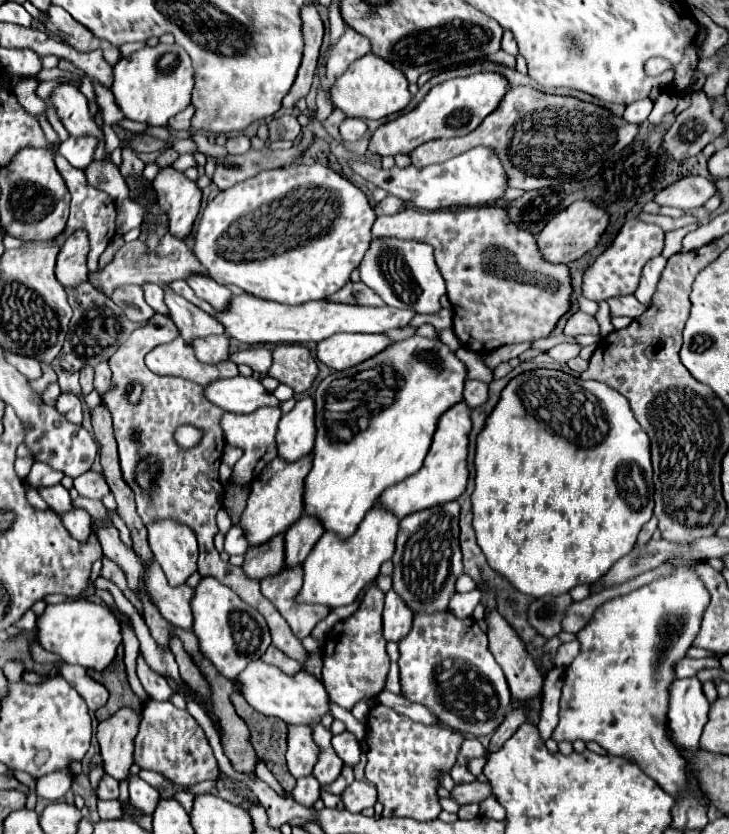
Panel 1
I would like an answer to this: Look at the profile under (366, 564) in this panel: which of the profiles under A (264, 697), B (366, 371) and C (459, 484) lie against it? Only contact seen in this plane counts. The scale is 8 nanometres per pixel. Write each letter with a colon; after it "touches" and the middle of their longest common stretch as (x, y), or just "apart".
A: apart
B: touches (356, 528)
C: touches (389, 510)

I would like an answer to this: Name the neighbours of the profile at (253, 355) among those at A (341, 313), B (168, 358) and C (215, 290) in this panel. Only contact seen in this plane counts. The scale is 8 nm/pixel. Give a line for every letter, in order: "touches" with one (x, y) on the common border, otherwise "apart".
A: touches (259, 344)
B: touches (233, 361)
C: apart

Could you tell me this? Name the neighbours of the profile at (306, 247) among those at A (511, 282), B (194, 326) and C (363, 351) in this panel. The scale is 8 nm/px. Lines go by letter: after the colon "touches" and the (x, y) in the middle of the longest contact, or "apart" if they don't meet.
A: touches (371, 227)
B: apart
C: apart

